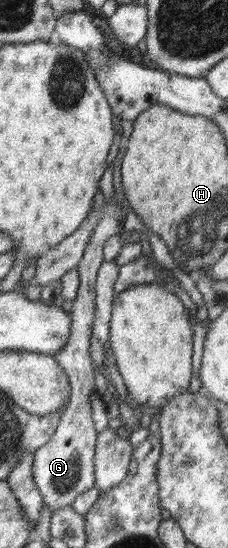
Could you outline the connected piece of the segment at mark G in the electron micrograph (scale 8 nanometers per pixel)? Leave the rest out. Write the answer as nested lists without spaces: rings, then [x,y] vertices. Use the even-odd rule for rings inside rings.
[[[116,195],[106,203],[106,206],[103,206],[103,215],[96,223],[92,236],[86,248],[83,250],[83,257],[77,267],[79,270],[79,289],[77,290],[76,298],[73,300],[73,309],[71,310],[70,339],[68,339],[62,351],[55,353],[53,356],[53,358],[56,359],[56,364],[58,364],[58,366],[62,368],[62,372],[68,376],[71,386],[71,393],[69,394],[70,404],[68,404],[66,412],[60,417],[58,426],[54,434],[50,437],[50,440],[33,452],[34,460],[32,467],[34,483],[43,496],[44,504],[50,508],[52,513],[65,506],[71,507],[74,499],[79,494],[86,492],[86,490],[96,485],[94,457],[98,432],[95,428],[92,412],[90,412],[90,395],[93,393],[93,390],[95,390],[92,357],[90,357],[90,341],[92,341],[92,335],[97,340],[102,341],[102,343],[110,340],[110,319],[115,294],[113,286],[117,280],[120,267],[116,265],[115,260],[111,260],[110,262],[104,260],[103,246],[108,238],[123,232],[122,224],[124,224],[124,218],[126,218],[126,212],[128,211],[129,210],[121,209]]]

